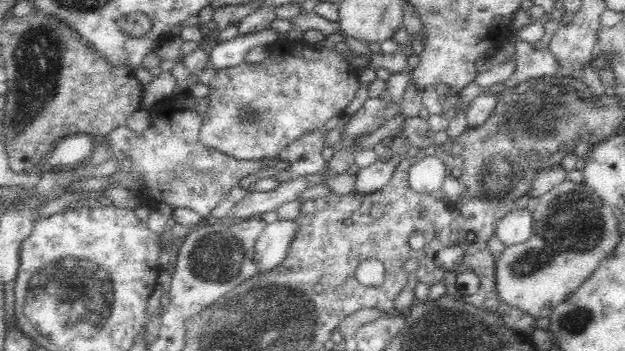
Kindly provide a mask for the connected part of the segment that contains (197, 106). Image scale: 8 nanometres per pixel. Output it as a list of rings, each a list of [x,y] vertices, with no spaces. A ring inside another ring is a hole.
[[[175,93],[148,110],[148,127],[140,136],[127,126],[120,126],[97,139],[96,145],[107,144],[109,159],[119,165],[119,169],[109,176],[114,181],[111,186],[130,191],[144,190],[135,195],[141,200],[141,205],[150,210],[158,210],[166,204],[173,210],[189,209],[200,215],[201,220],[211,221],[212,210],[228,197],[230,191],[239,186],[241,180],[256,175],[267,165],[262,159],[237,160],[204,147],[200,141],[200,118],[208,107],[209,94],[196,98],[188,93]]]

